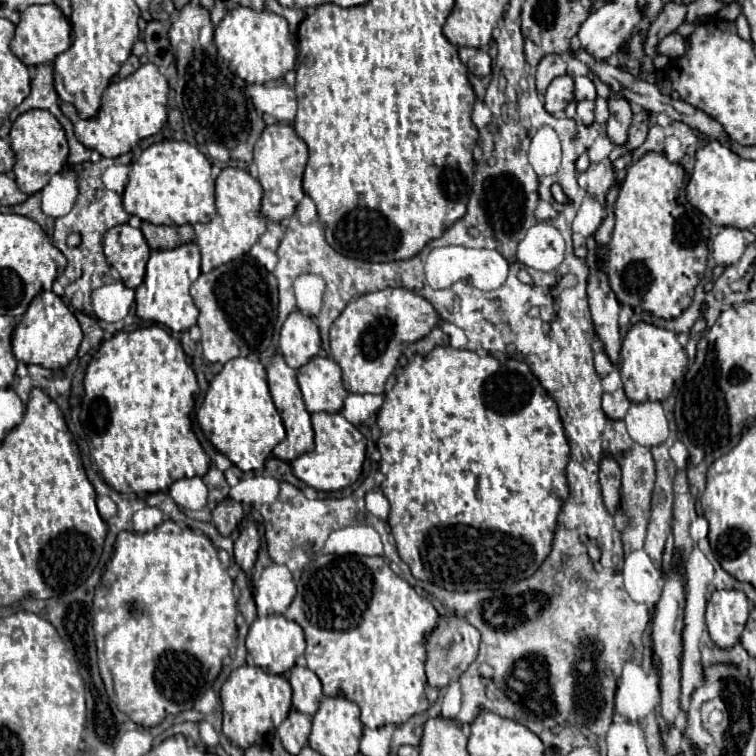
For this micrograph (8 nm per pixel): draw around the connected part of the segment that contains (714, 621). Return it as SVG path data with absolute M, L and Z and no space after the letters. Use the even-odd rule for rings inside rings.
M714 591L706 605L706 625L720 649L732 649L748 619L748 599L740 591Z

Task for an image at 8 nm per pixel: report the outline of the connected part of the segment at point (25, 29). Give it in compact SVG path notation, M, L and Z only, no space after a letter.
M52 3L50 5L30 5L22 13L20 23L16 25L16 35L10 41L10 49L24 65L52 63L56 55L64 53L72 45L70 33L72 33L70 21L64 17L64 13L60 13L60 9L56 9L56 5Z

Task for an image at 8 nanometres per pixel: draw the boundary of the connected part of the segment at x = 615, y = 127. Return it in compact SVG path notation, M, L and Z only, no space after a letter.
M614 95L610 97L610 119L608 119L608 129L606 135L614 145L626 145L628 143L628 127L632 121L632 109L630 103L622 97L622 99L614 99Z

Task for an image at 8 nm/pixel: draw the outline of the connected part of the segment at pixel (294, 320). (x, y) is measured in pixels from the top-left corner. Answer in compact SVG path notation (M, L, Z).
M294 311L280 331L280 353L288 367L300 369L320 353L320 333L314 319Z

